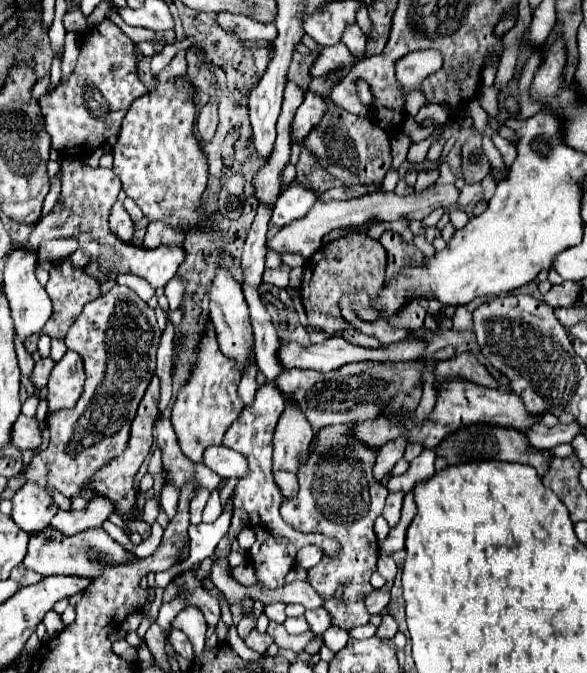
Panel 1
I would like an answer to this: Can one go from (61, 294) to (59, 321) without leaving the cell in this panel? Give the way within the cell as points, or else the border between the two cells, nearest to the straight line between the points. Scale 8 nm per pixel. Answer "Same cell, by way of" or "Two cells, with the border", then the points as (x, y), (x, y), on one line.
Same cell, by way of (68, 308)

